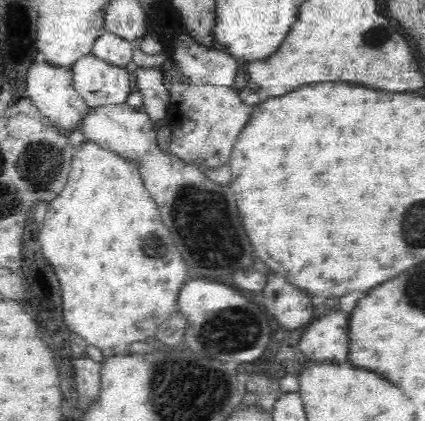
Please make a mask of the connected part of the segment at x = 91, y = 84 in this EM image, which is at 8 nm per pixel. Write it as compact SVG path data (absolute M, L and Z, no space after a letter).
M93 55L78 61L72 73L74 87L91 110L126 104L135 90L126 68L114 67Z

